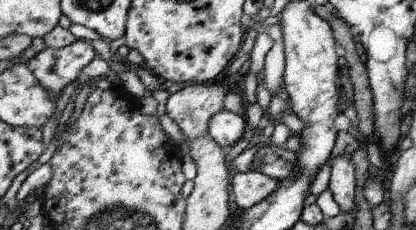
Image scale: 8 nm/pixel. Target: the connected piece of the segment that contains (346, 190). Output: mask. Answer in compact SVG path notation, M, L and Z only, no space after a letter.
M341 154L331 162L331 176L328 185L333 200L339 204L342 212L352 212L355 206L355 164L351 160L352 154Z

